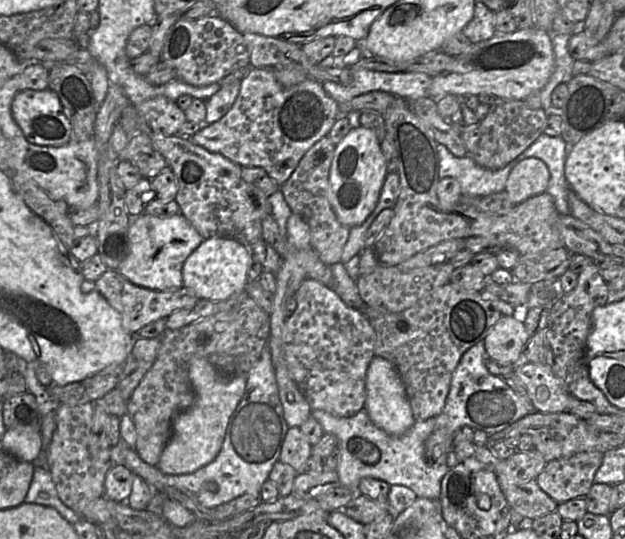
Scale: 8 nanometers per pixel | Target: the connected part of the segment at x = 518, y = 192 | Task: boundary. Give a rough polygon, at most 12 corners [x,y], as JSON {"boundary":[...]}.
{"boundary":[[537,158],[511,170],[505,192],[514,205],[546,192],[550,173]]}

